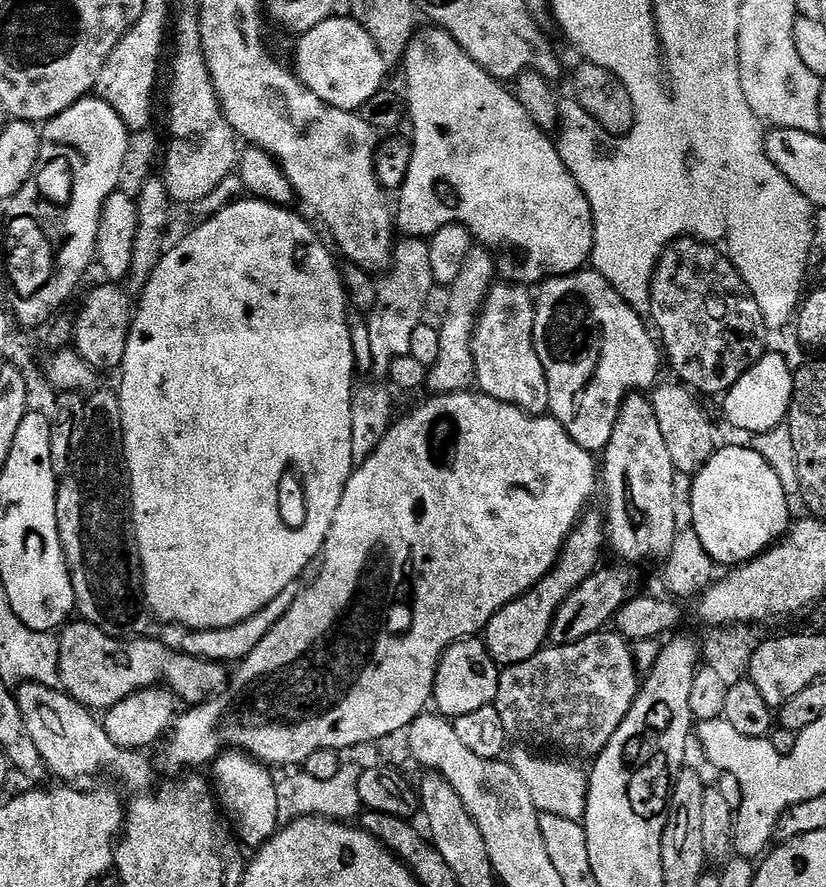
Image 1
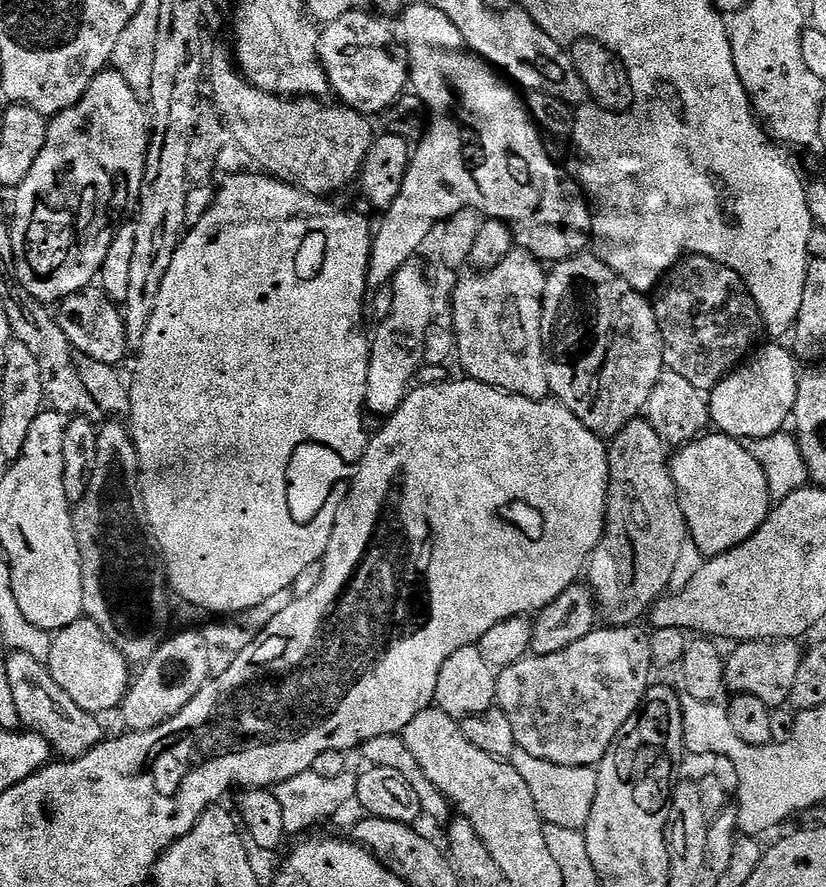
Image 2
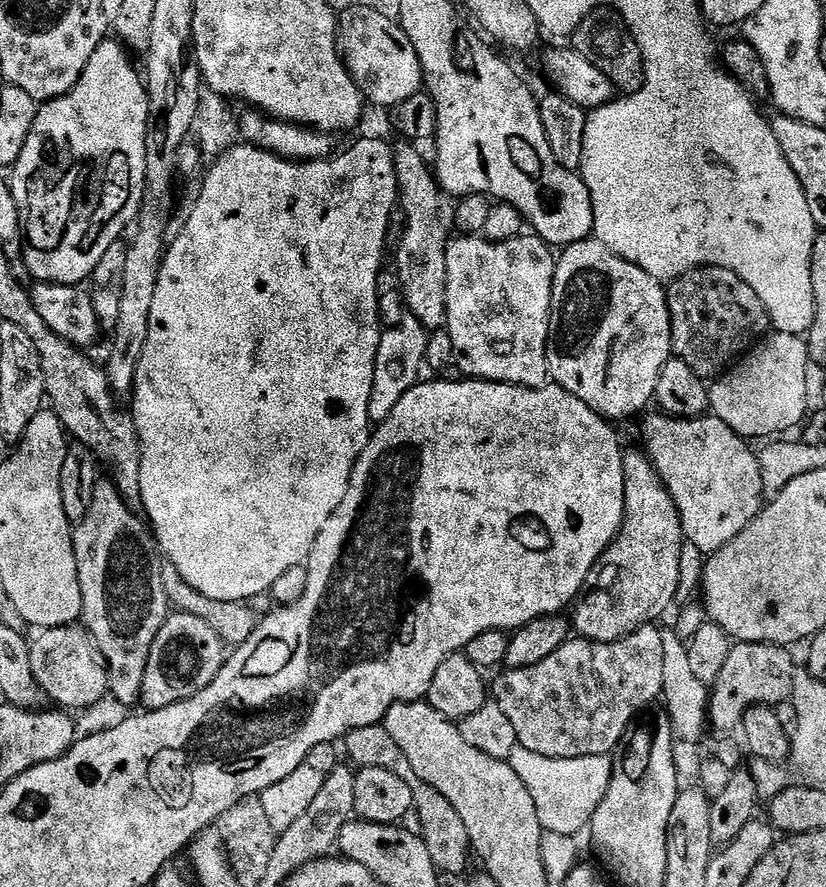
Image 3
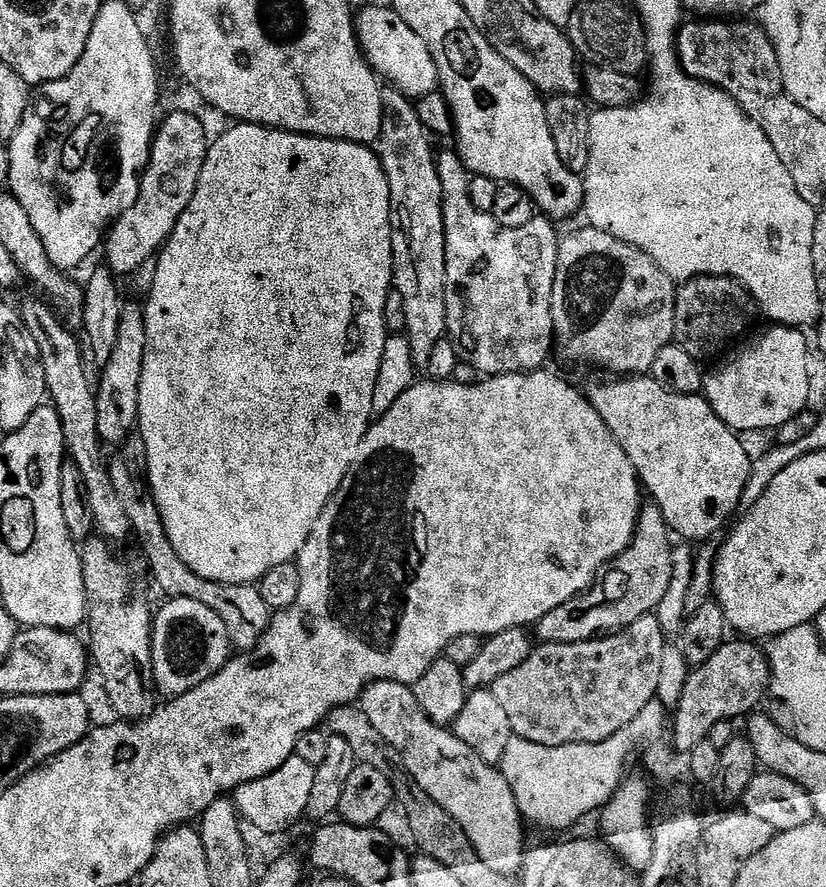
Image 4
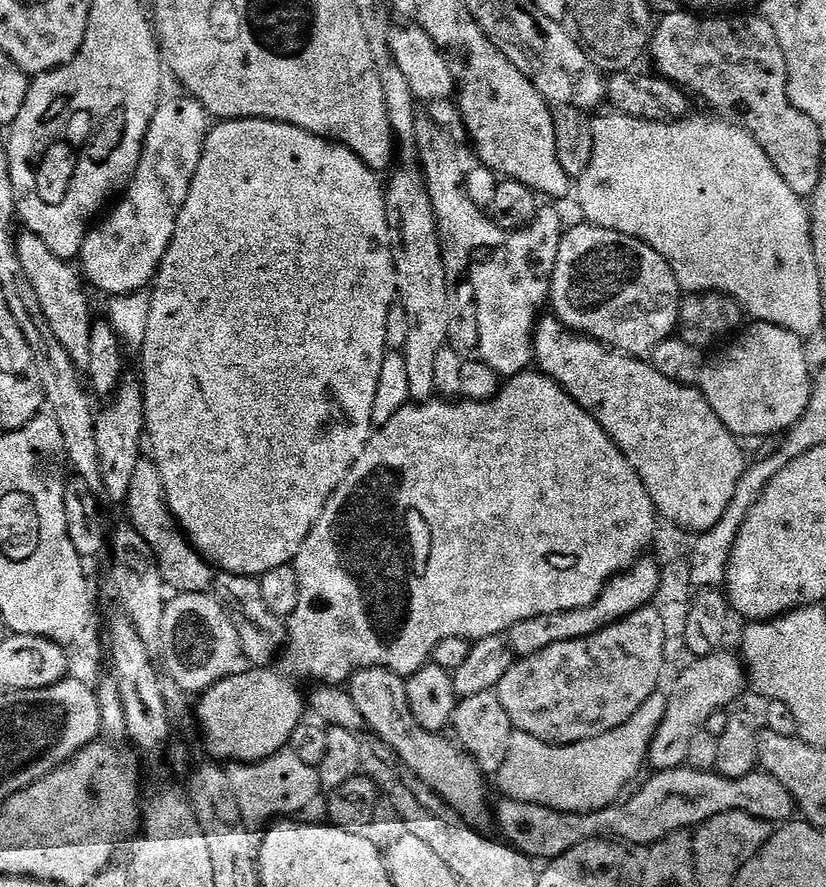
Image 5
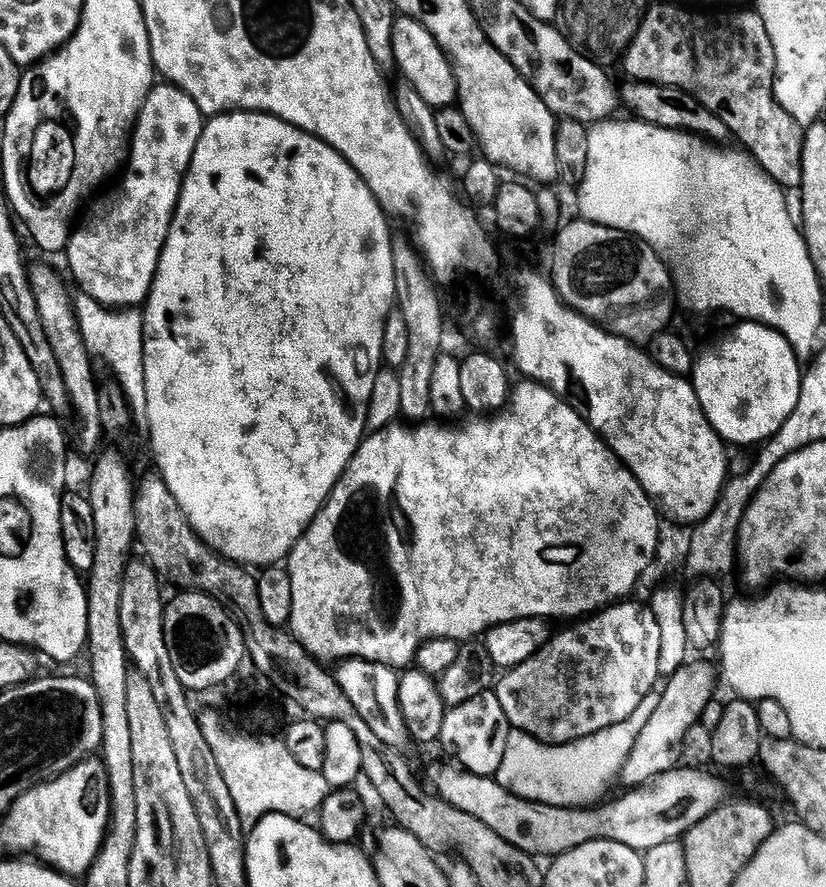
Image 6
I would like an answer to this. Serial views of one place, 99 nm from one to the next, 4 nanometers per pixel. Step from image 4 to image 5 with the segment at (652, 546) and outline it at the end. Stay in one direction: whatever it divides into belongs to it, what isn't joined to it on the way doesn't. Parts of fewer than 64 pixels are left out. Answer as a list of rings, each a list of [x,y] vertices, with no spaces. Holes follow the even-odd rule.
[[[641,558],[631,568],[615,575],[605,584],[600,596],[588,608],[575,608],[569,612],[554,614],[538,614],[534,618],[525,618],[522,622],[514,622],[506,633],[509,648],[513,657],[523,658],[538,654],[538,650],[546,650],[546,646],[558,646],[558,642],[570,642],[574,638],[586,638],[608,624],[634,614],[640,608],[647,608],[653,603],[658,590],[661,565],[649,558]]]

